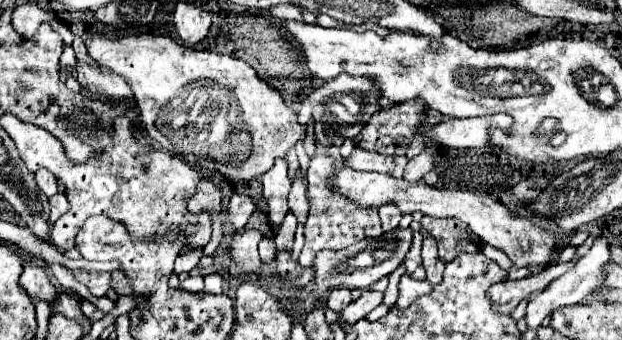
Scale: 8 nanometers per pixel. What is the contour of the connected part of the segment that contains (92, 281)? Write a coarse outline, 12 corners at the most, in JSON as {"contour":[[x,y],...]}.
{"contour":[[74,271],[74,279],[84,283],[96,297],[110,287],[108,273]]}

